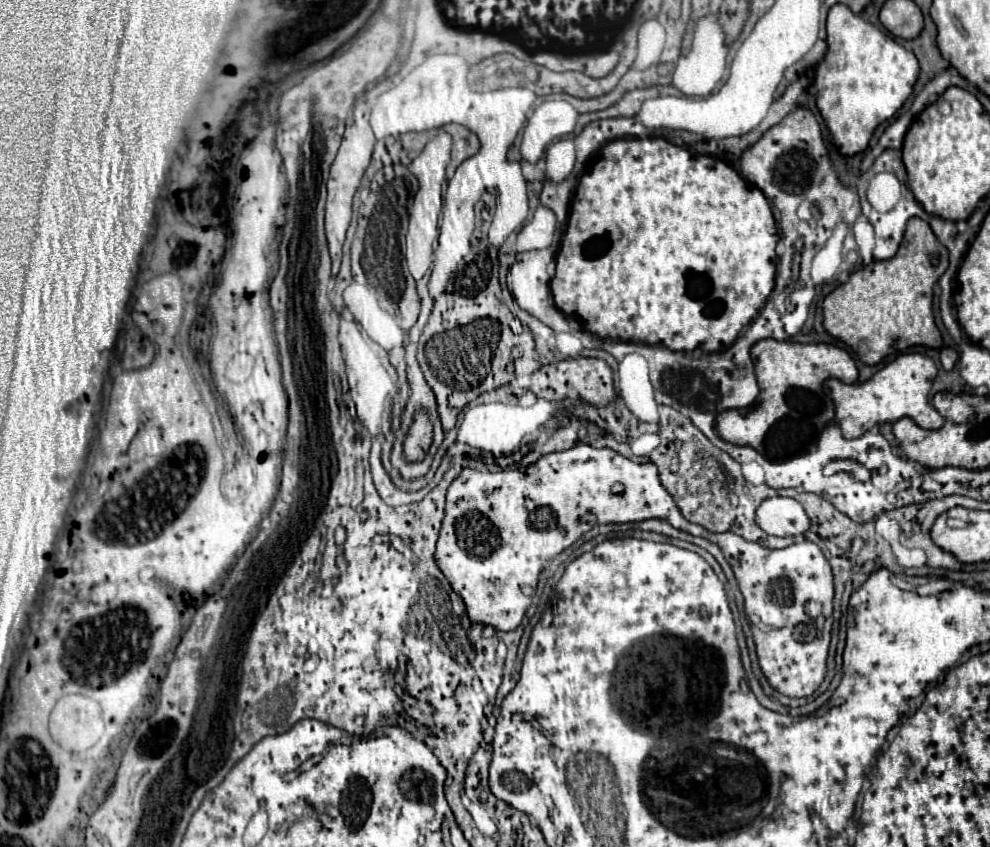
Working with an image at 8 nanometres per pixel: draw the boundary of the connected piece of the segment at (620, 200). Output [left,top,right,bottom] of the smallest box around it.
[550,137,780,351]

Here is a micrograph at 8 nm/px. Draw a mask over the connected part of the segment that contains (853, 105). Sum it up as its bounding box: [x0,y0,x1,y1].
[816,5,920,155]

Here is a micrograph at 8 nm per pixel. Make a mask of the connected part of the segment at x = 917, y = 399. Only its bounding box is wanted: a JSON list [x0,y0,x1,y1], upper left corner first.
[828,353,942,439]

